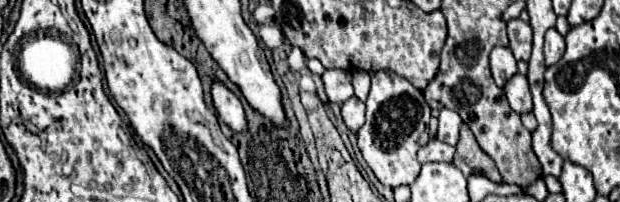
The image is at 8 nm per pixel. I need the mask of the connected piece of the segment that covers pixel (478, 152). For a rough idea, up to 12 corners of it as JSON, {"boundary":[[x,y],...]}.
{"boundary":[[461,126],[453,164],[465,176],[479,172],[501,182],[495,162]]}

